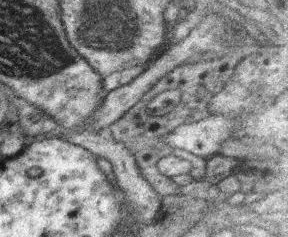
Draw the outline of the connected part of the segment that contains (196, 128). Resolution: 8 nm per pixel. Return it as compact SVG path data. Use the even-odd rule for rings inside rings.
M211 114L197 122L174 128L167 143L204 159L218 153L220 143L230 137L234 119Z

